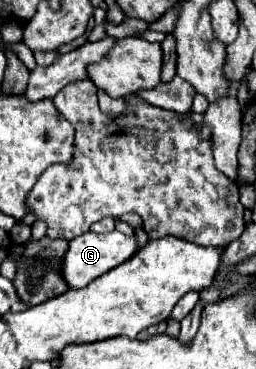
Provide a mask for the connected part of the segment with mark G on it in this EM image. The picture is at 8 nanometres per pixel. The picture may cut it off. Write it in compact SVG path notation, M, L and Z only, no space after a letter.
M112 230L108 234L94 234L94 232L80 234L78 238L70 240L70 248L64 256L62 276L70 288L84 288L94 278L106 274L108 270L112 270L112 268L120 266L122 262L126 262L128 258L132 258L136 254L136 250L138 250L136 236L126 236L118 230Z

